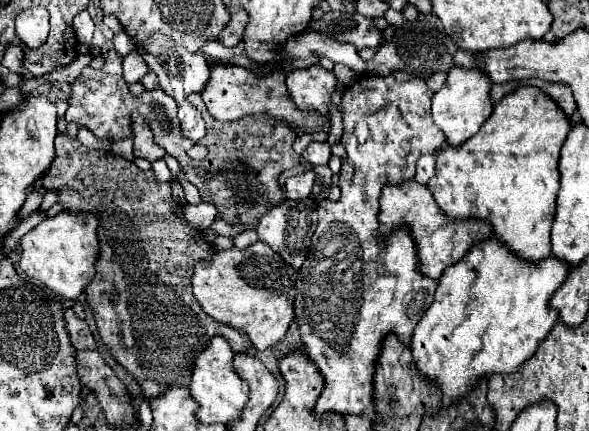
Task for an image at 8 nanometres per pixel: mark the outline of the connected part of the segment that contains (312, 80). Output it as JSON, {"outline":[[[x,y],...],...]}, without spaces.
{"outline":[[[320,65],[310,69],[294,69],[286,77],[286,87],[294,105],[300,111],[316,111],[322,117],[330,117],[330,95],[336,91],[336,85],[338,81],[334,73]]]}

